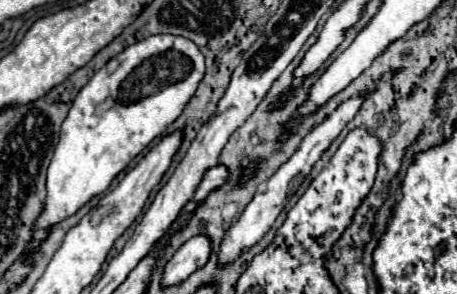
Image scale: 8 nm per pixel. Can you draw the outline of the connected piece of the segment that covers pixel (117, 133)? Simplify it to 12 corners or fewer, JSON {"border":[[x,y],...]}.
{"border":[[184,36],[128,46],[62,124],[32,246],[176,122],[204,72]]}

